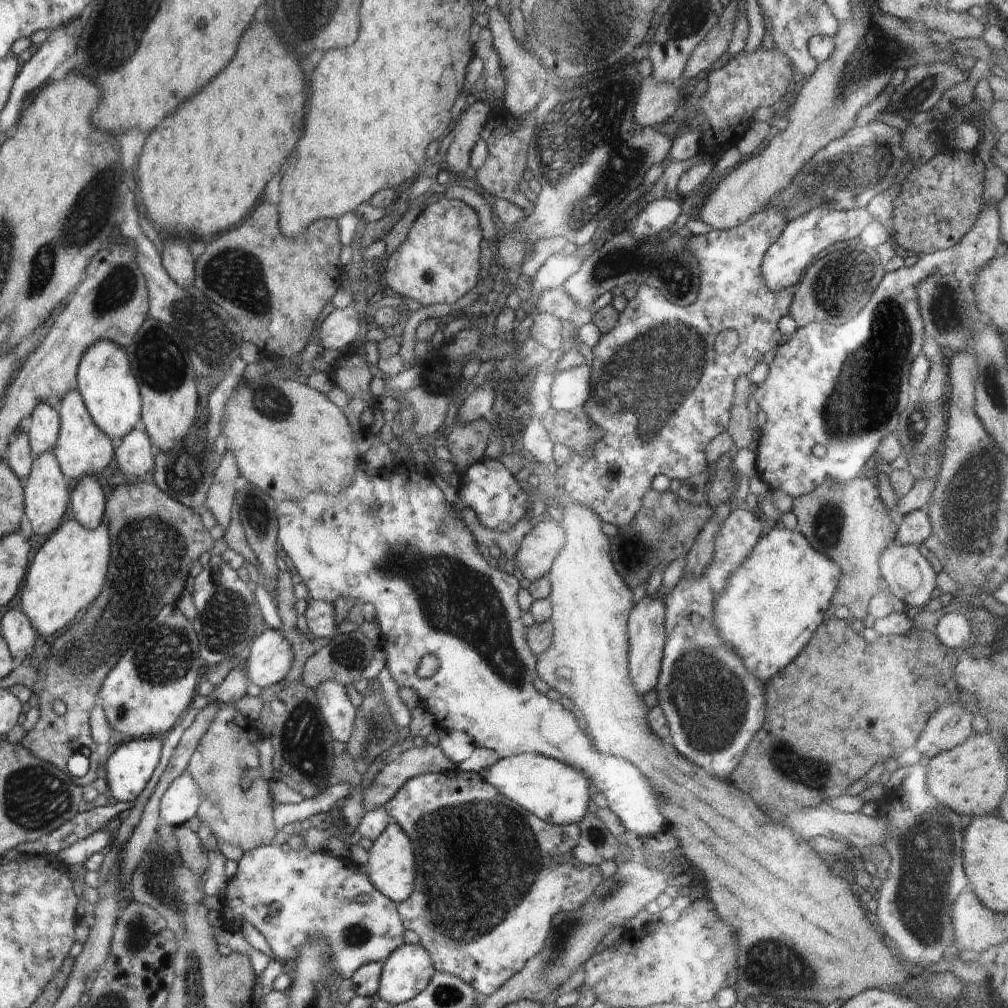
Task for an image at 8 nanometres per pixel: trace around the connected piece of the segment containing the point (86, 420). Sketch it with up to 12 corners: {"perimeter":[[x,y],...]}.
{"perimeter":[[77,388],[57,410],[54,454],[74,482],[116,462],[117,438]]}

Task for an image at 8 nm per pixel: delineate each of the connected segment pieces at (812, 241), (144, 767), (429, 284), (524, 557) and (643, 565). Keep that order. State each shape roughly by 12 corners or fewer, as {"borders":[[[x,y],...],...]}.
{"borders":[[[818,207],[792,219],[763,256],[768,288],[873,221],[866,207]],[[162,739],[130,740],[106,761],[117,801],[146,788]],[[422,210],[387,258],[396,294],[454,304],[478,282],[478,215]],[[556,520],[539,522],[515,556],[519,577],[546,576],[564,544]],[[650,490],[611,540],[632,588],[686,556],[713,515]]]}

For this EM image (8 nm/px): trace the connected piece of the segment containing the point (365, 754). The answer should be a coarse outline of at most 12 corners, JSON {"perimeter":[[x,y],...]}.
{"perimeter":[[356,680],[363,696],[348,739],[348,755],[369,767],[407,729],[392,718],[382,689]]}

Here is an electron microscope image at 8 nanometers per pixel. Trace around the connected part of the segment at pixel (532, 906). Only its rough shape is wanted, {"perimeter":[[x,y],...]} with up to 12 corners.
{"perimeter":[[458,768],[383,806],[406,932],[490,996],[604,876]]}

